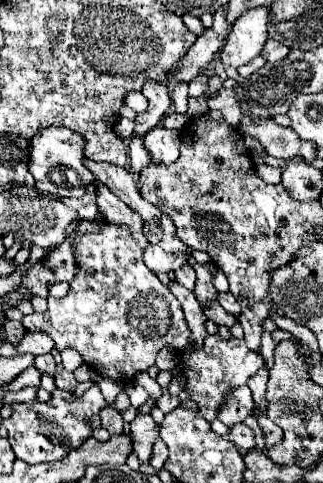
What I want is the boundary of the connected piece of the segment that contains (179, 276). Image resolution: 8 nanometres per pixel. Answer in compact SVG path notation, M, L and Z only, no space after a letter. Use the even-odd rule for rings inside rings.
M185 263L183 267L179 267L179 269L175 271L175 281L177 281L179 285L183 285L185 289L193 291L193 287L195 287L195 271L193 271L193 267L189 267L187 263Z

